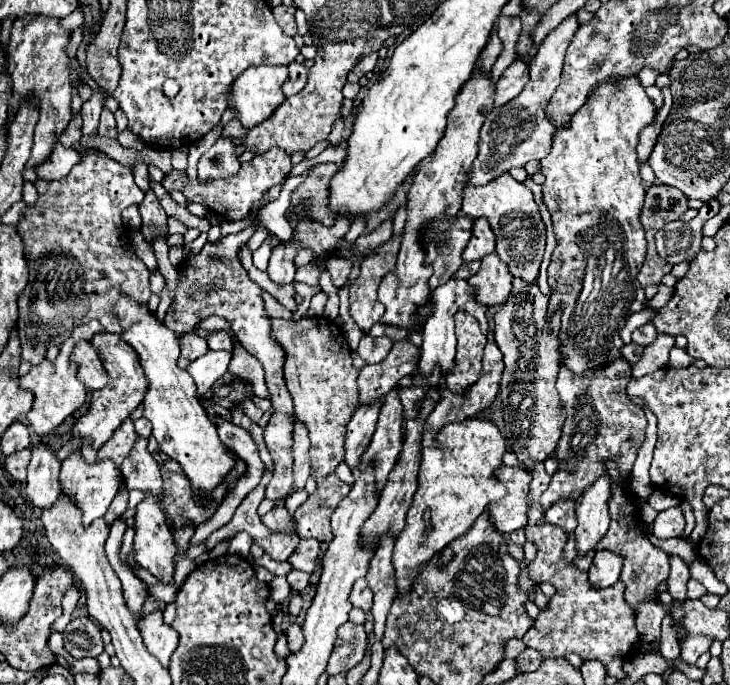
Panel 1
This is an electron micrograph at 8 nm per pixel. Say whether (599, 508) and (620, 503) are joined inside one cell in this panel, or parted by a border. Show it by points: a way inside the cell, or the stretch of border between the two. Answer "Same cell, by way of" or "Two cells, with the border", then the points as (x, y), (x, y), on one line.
Two cells, with the border (596, 549), (597, 544), (605, 537), (605, 534), (607, 533), (607, 530), (610, 526), (609, 502), (610, 497), (612, 497), (613, 483)

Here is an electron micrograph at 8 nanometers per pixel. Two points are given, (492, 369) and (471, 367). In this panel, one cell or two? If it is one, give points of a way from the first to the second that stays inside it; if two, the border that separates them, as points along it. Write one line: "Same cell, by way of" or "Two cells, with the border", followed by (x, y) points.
Two cells, with the border (443, 385), (451, 392), (465, 395), (467, 390), (479, 380), (484, 349), (487, 345), (486, 335)

